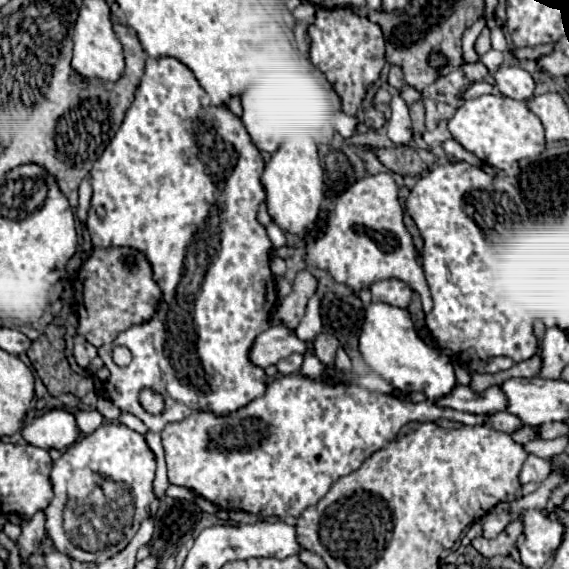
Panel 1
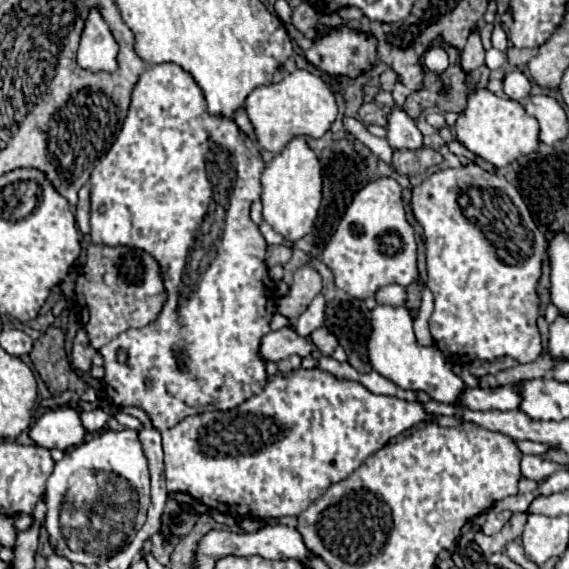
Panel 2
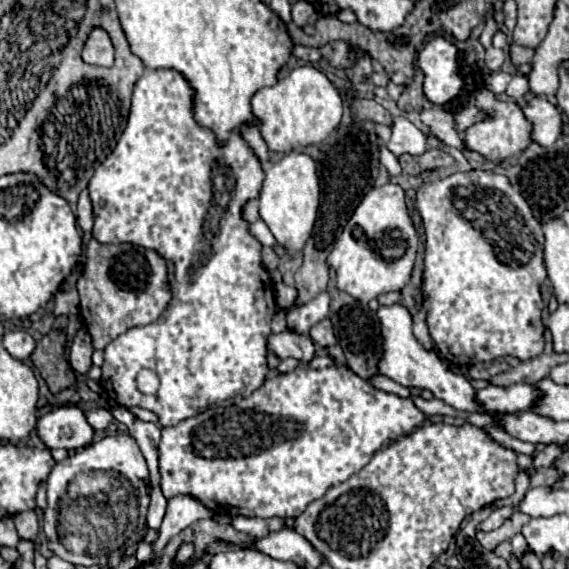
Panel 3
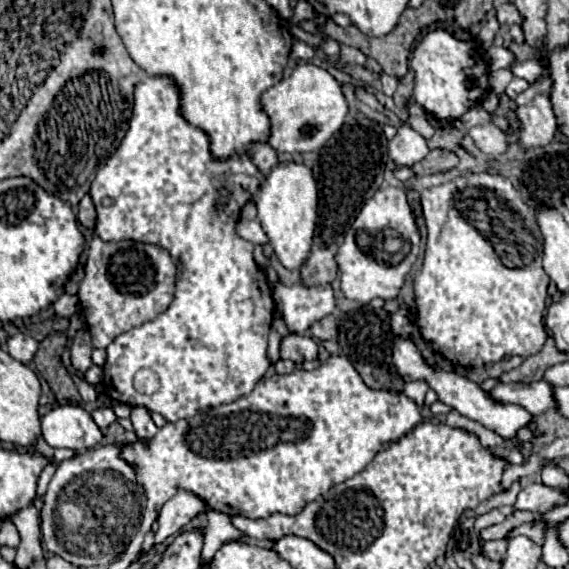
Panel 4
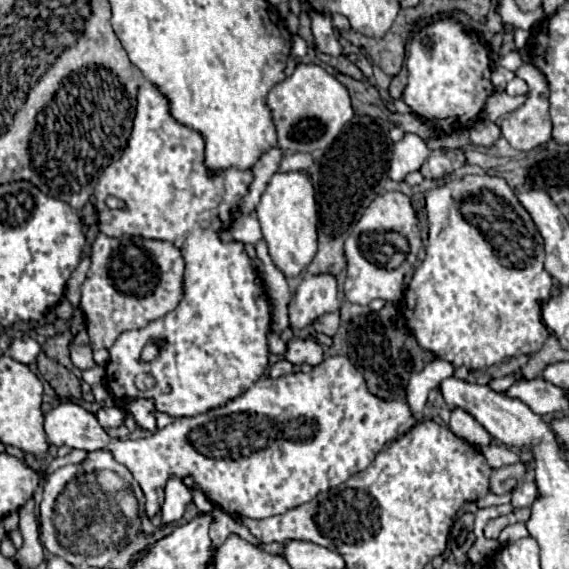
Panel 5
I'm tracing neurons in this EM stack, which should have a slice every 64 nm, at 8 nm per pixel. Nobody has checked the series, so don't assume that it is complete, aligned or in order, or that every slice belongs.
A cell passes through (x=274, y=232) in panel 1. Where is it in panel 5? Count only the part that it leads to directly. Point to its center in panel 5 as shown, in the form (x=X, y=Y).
(x=247, y=230)

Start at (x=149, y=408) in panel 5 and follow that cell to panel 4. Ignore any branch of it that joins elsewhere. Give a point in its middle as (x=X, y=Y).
(x=146, y=431)

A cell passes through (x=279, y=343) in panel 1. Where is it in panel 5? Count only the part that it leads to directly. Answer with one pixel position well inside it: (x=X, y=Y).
(x=300, y=351)

